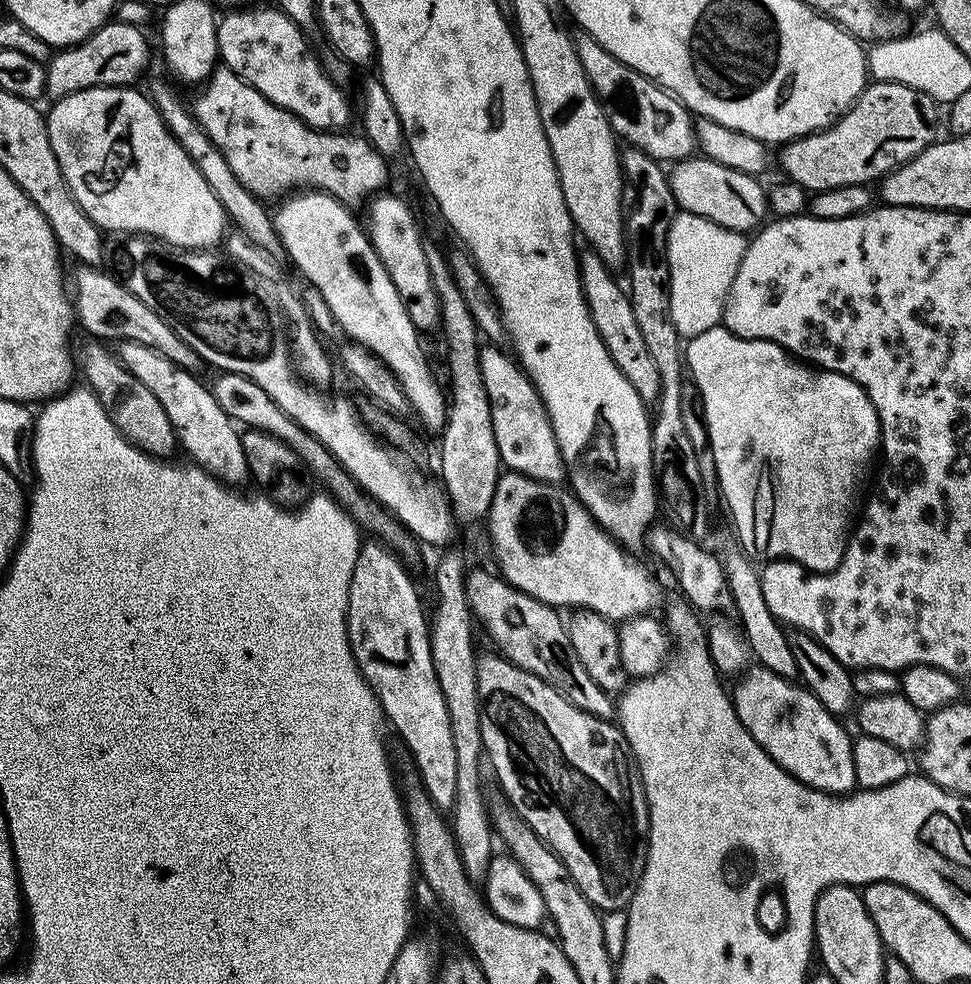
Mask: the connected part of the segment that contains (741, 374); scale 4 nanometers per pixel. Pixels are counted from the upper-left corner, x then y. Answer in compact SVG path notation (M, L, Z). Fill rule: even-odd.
M717 326L702 334L691 337L686 344L686 368L690 380L696 383L700 391L700 400L704 403L702 417L708 429L708 447L714 456L717 467L716 483L718 491L724 495L724 504L732 515L732 524L736 527L739 547L749 554L764 556L768 560L792 560L810 572L832 572L842 562L844 548L848 544L850 529L853 527L852 511L856 508L856 495L868 476L868 467L872 464L872 455L877 455L881 447L880 419L876 413L874 402L866 394L866 390L858 382L846 378L837 372L826 372L823 368L809 366L801 362L792 353L786 351L781 344L769 340L751 340L736 336L729 328Z

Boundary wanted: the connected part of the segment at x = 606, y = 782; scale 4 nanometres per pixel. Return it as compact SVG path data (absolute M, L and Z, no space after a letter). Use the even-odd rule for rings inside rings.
M481 655L477 659L476 666L477 694L480 695L480 711L482 713L480 718L481 742L483 751L486 753L486 760L492 763L492 772L496 775L496 780L500 783L505 798L509 800L505 801L556 853L558 859L564 863L568 877L577 884L578 890L593 907L604 914L610 911L627 909L633 894L636 892L636 886L640 882L640 875L644 873L644 863L648 853L648 803L644 793L644 783L640 780L640 773L630 763L630 752L626 747L624 733L612 720L595 717L594 714L580 709L568 700L567 695L534 675L534 673L527 672L525 669L519 668L518 665L512 664L504 655Z

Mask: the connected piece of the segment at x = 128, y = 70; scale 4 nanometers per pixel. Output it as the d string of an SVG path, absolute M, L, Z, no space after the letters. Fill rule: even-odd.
M109 22L103 24L93 36L87 36L82 43L57 51L46 65L48 73L47 95L49 97L52 95L52 98L59 98L81 92L87 88L115 90L121 86L135 85L137 83L135 80L143 74L144 67L148 64L148 40L140 32L143 31L134 24Z

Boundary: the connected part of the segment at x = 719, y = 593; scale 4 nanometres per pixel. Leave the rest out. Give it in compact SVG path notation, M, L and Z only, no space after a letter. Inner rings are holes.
M653 527L646 537L647 547L650 546L654 555L676 575L680 588L684 591L683 599L693 609L701 613L724 614L727 608L733 607L732 594L728 589L728 575L724 573L724 566L719 555L707 552L699 539L675 532L672 528ZM684 535L684 536L683 536ZM701 608L701 609L700 609ZM704 611L704 612L703 612Z

